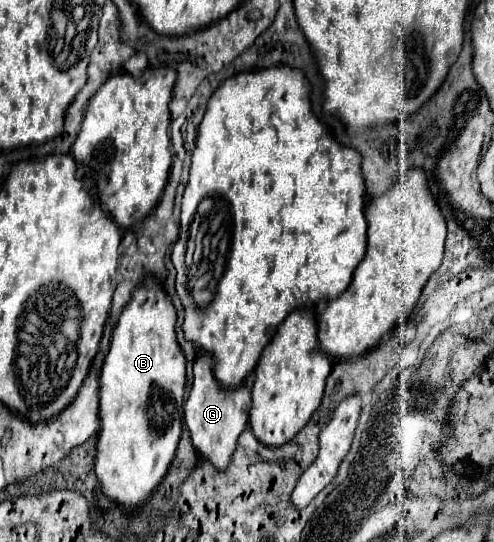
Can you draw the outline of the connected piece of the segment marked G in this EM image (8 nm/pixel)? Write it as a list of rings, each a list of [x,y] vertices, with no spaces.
[[[202,353],[194,363],[194,385],[190,397],[184,405],[184,425],[190,431],[192,443],[202,457],[206,457],[216,469],[226,469],[230,457],[236,449],[238,435],[248,425],[248,411],[250,411],[250,389],[246,385],[238,385],[238,389],[226,389],[214,379],[214,359]]]

